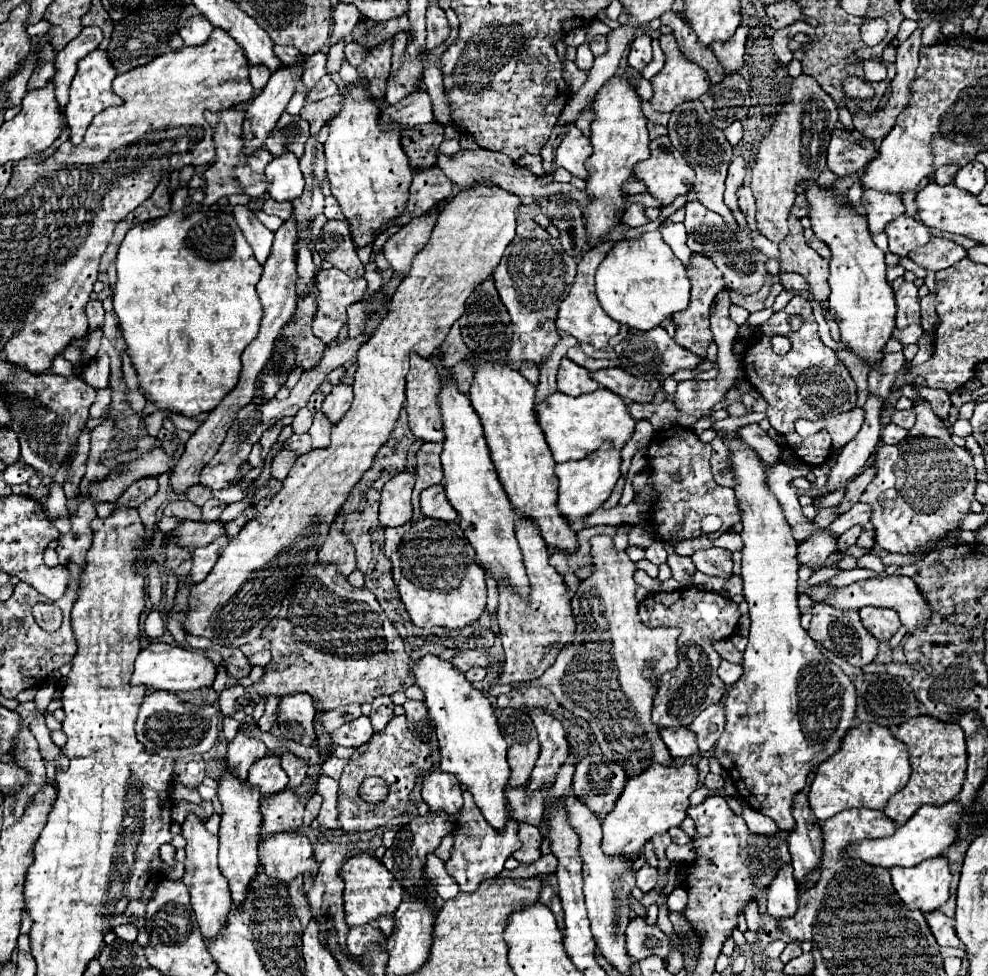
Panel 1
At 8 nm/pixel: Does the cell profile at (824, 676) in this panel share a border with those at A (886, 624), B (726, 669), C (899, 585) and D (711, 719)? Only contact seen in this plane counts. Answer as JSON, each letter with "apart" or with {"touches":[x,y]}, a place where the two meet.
{"A":"apart","B":{"touches":[738,678]},"C":{"touches":[797,580]},"D":{"touches":[723,727]}}

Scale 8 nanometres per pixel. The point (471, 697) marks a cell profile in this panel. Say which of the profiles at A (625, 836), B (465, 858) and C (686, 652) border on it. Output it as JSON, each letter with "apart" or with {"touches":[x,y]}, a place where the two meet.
{"A":"apart","B":{"touches":[483,815]},"C":"apart"}

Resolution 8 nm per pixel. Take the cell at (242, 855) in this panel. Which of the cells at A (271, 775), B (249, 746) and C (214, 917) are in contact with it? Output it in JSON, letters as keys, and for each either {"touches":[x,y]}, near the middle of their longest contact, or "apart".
{"A":{"touches":[253,789]},"B":{"touches":[234,774]},"C":{"touches":[222,873]}}

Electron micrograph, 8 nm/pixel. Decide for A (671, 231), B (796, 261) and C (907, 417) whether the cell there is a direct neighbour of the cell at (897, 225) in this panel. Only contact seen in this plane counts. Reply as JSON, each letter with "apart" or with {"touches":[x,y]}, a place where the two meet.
{"A":"apart","B":"apart","C":"apart"}

